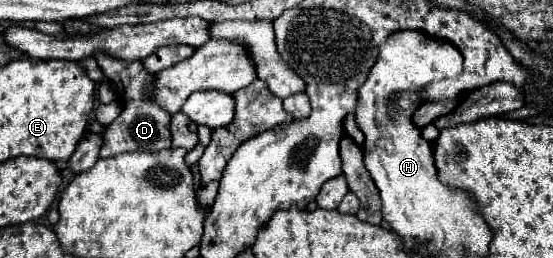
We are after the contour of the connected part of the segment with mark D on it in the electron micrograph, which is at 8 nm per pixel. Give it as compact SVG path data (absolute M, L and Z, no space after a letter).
M97 56L95 58L103 74L115 82L119 90L119 98L123 102L123 112L105 128L103 134L103 148L101 148L101 158L117 156L123 152L159 152L171 146L171 134L169 134L169 120L171 116L157 108L151 102L143 102L143 94L149 90L149 84L153 82L153 74L145 72L141 68L141 62L137 64L125 64L123 60L109 60L109 56Z

